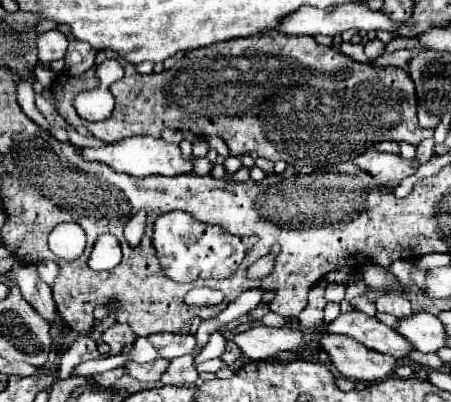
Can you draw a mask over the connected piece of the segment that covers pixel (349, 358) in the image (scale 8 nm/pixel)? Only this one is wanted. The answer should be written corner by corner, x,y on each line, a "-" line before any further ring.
323,333
321,349
329,355
331,365
353,381
373,383
385,379
395,371
397,359
391,355
381,355
379,351
367,349
357,339
347,335

